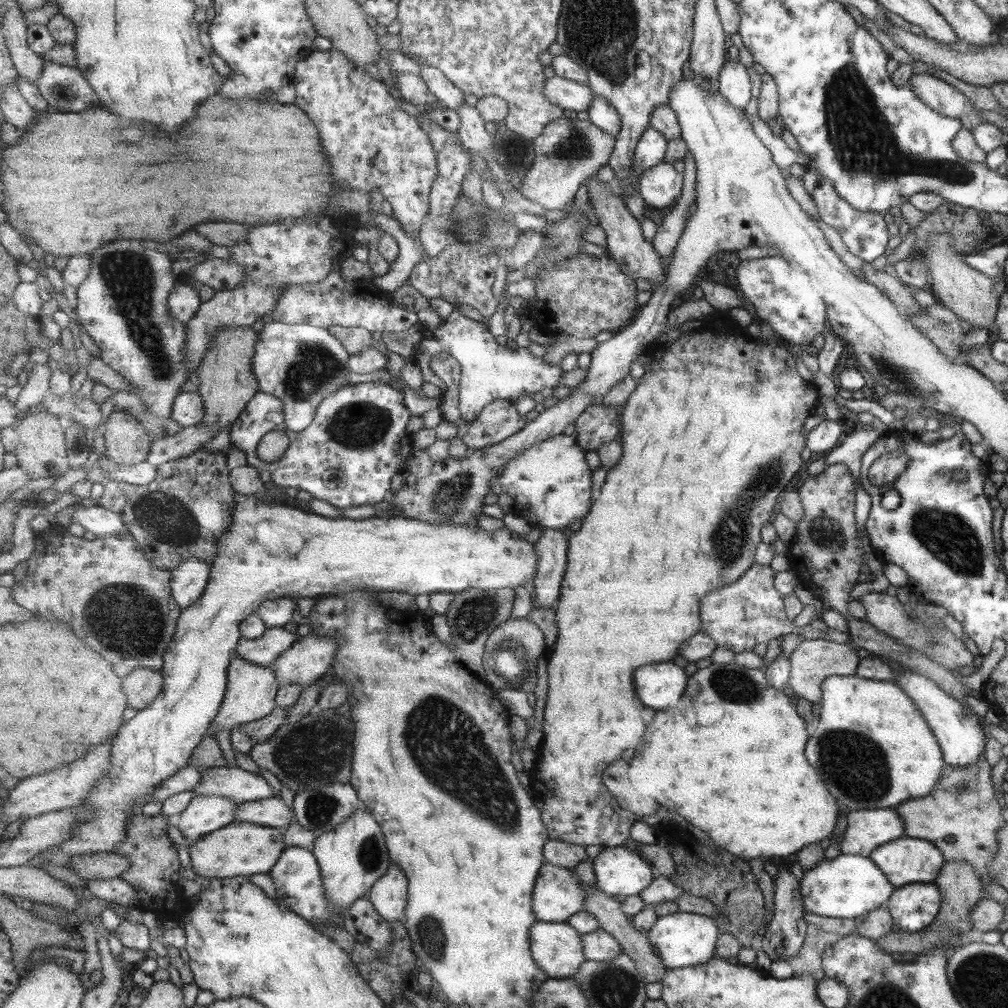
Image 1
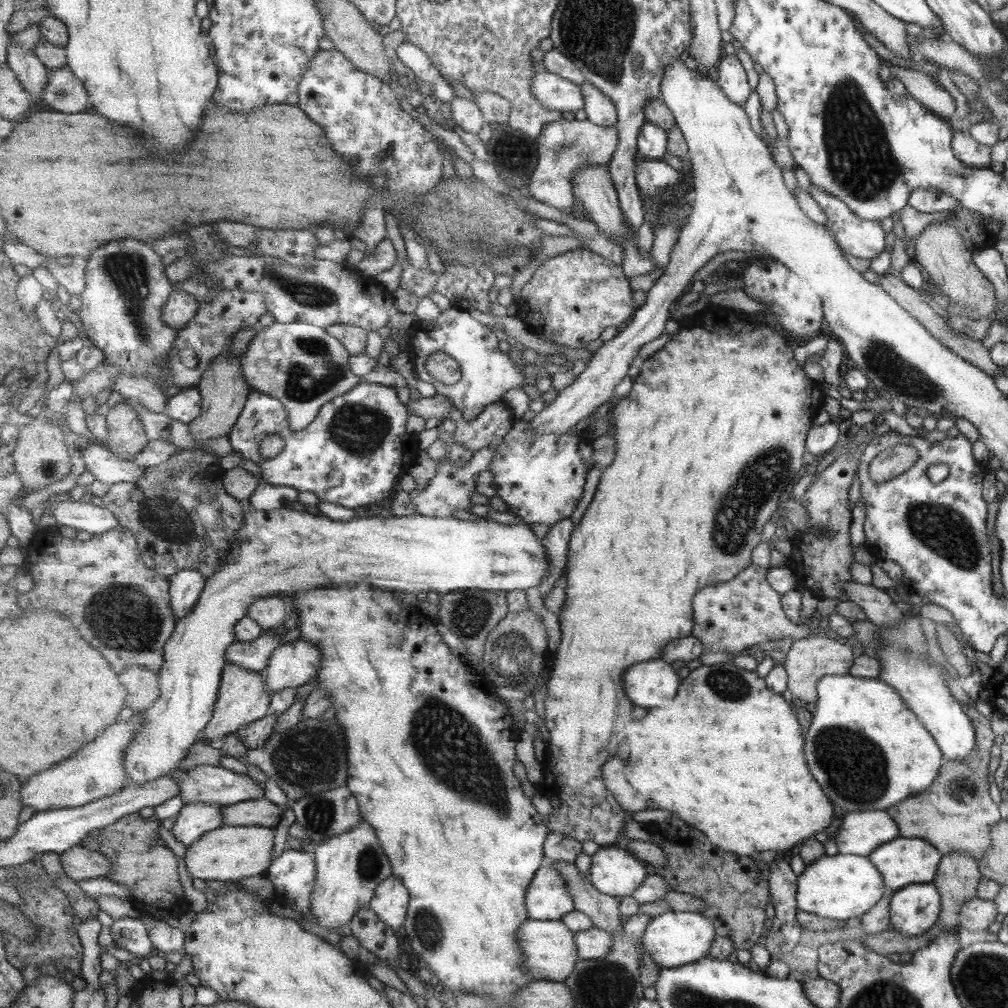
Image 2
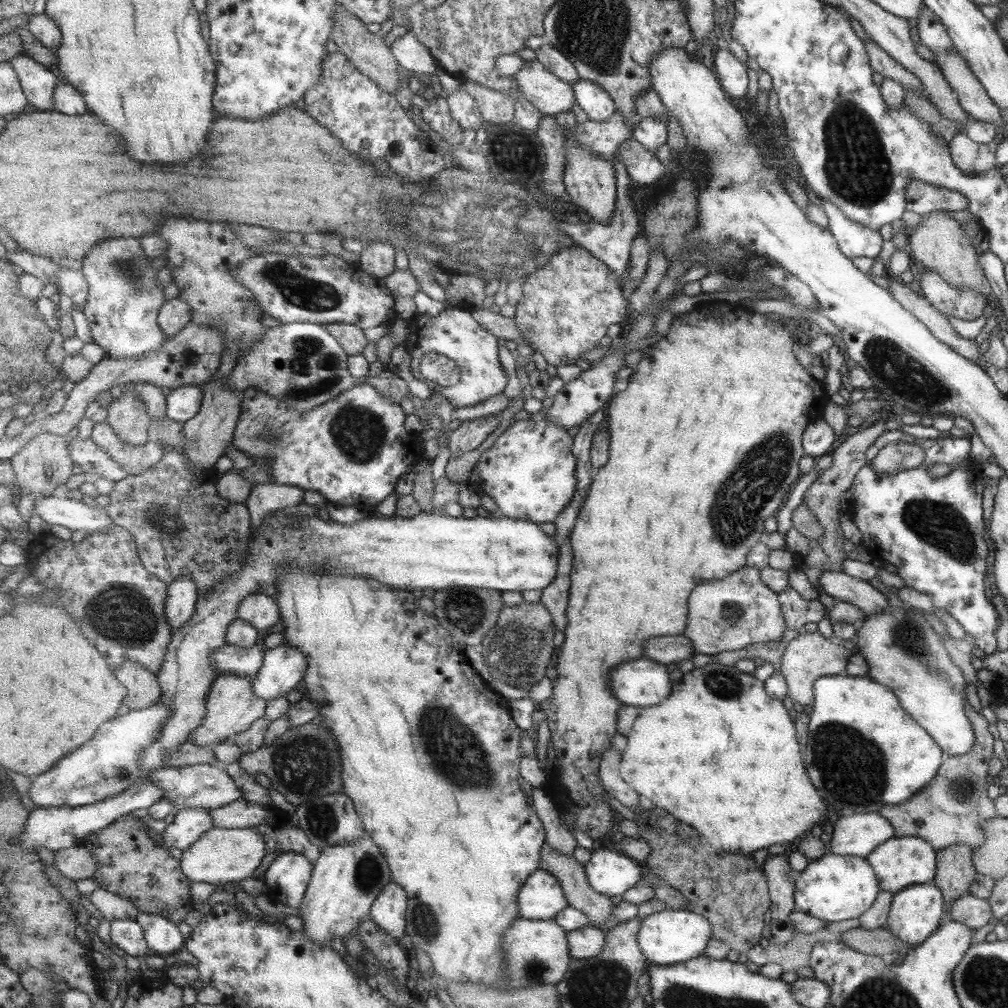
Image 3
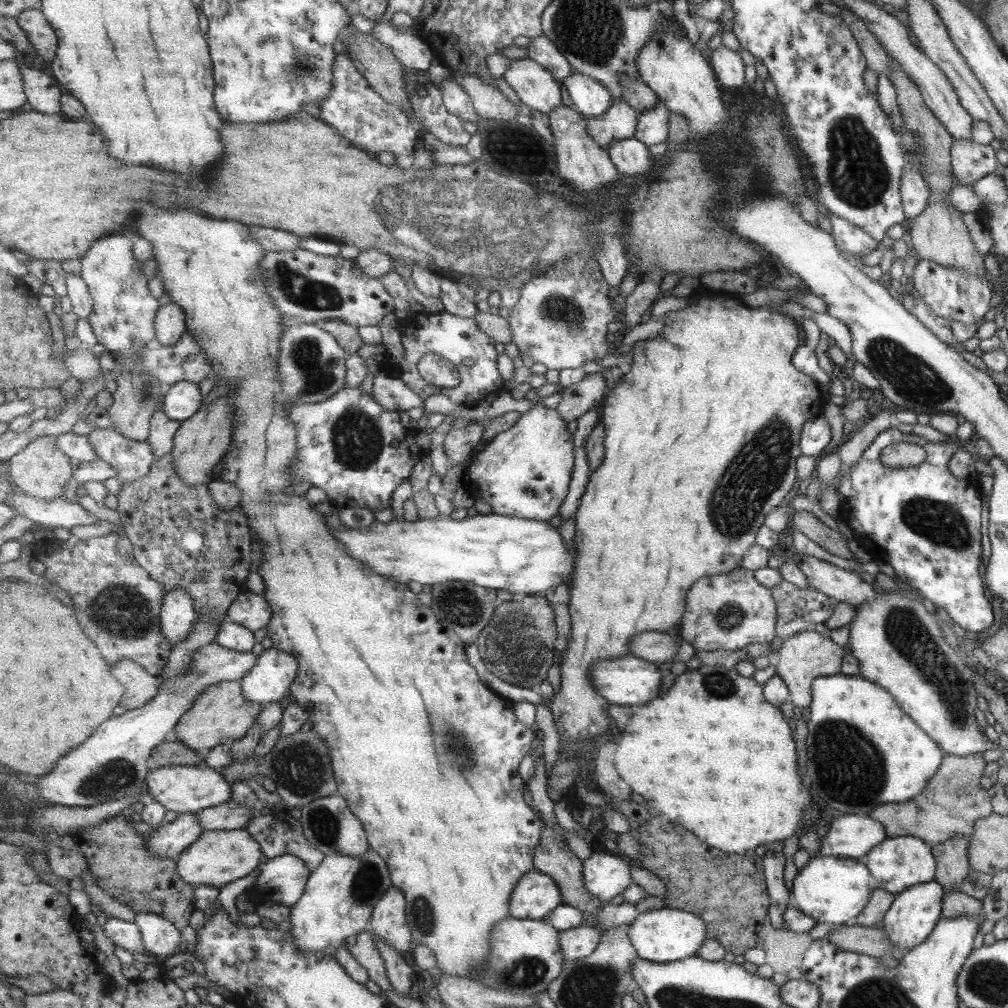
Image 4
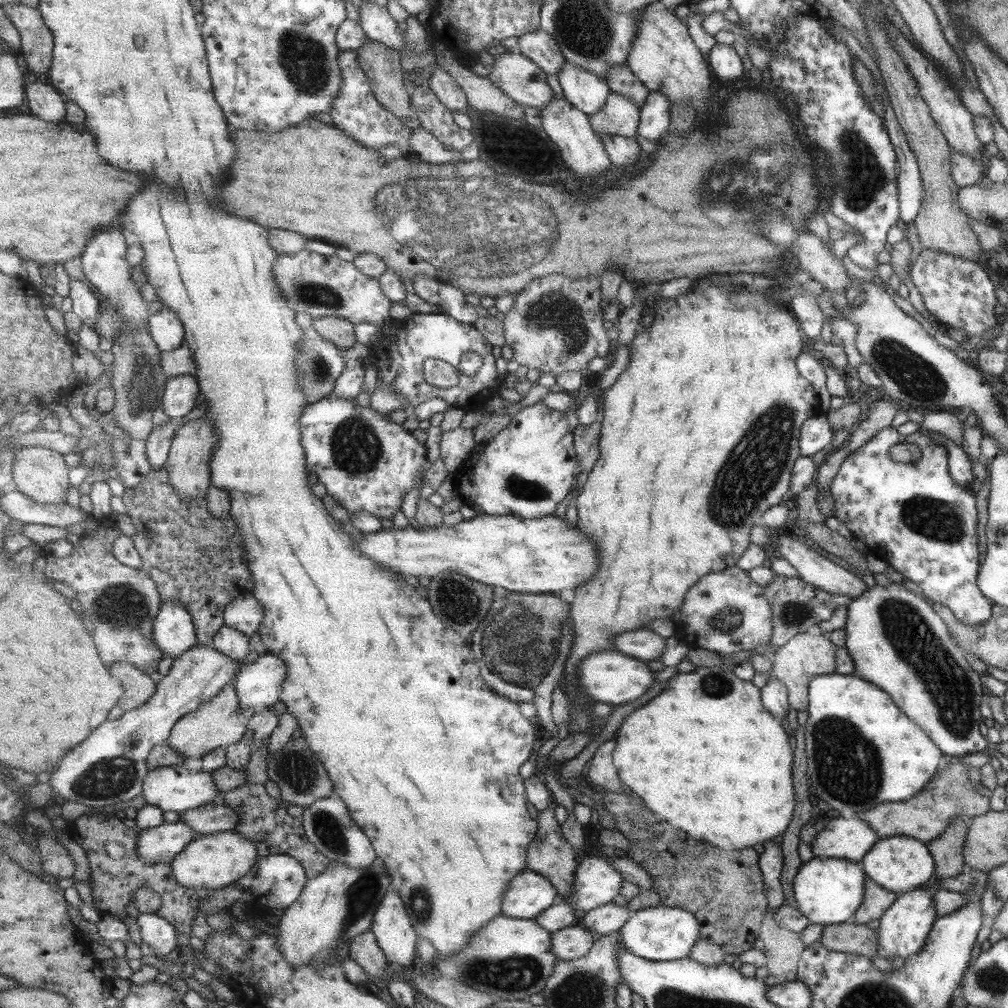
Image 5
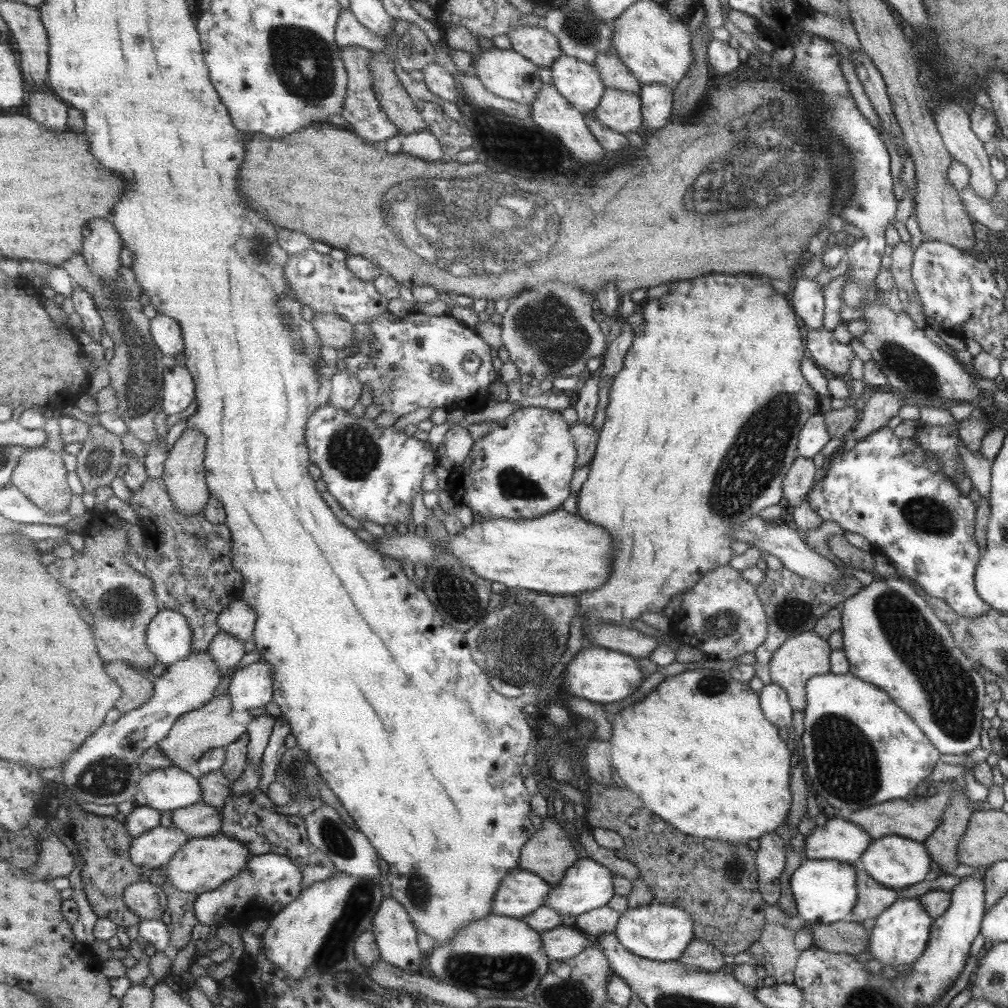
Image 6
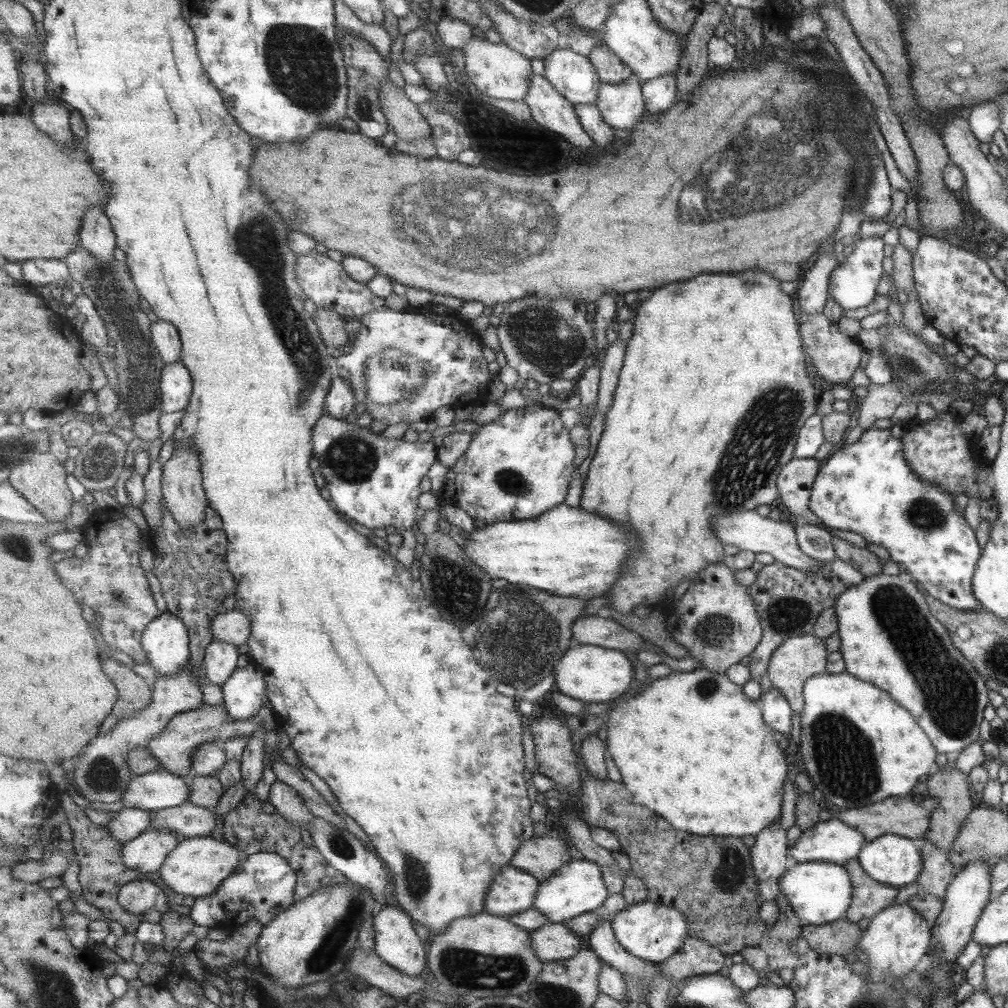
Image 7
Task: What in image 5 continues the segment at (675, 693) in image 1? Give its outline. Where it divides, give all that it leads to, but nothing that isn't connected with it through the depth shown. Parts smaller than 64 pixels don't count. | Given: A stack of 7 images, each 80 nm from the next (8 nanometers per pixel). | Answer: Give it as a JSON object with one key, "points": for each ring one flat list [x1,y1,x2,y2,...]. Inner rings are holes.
{"points":[[614,650,599,652,587,656,578,669,578,681,581,689,591,695,593,701,605,703,610,706,625,704,636,700,651,684,651,672,647,666,635,658]]}

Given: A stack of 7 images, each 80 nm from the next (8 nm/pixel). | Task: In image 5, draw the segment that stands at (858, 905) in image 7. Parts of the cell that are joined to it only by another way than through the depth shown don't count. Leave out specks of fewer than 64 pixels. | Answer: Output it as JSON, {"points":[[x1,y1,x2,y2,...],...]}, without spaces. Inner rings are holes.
{"points":[[869,877,864,878,864,901,853,914,853,922,865,925,870,920,877,920,893,904,895,893,881,888]]}

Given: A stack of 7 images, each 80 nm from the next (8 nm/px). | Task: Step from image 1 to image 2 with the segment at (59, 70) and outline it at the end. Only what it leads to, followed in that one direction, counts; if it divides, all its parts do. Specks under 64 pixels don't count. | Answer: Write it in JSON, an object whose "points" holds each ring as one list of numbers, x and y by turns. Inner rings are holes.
{"points":[[66,66,51,72,44,104,65,114,87,113,91,107,90,94,74,72]]}

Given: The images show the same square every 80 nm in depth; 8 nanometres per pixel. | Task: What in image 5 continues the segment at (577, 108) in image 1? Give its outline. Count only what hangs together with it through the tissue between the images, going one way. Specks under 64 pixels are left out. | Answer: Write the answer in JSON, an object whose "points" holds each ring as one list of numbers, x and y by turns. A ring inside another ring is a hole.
{"points":[[509,51,504,54,495,55,494,65,489,71,483,72,490,81,500,88,509,98,516,100,517,103,541,110,545,108,553,98,553,90,547,84,547,73,530,58,523,53]]}

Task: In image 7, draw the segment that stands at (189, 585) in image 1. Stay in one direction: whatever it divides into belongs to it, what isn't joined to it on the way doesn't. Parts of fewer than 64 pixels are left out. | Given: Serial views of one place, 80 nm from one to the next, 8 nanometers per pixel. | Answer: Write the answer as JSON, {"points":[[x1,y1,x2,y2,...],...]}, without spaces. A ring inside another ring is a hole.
{"points":[[169,610,147,626,142,644,157,677,176,676,191,657,188,627]]}

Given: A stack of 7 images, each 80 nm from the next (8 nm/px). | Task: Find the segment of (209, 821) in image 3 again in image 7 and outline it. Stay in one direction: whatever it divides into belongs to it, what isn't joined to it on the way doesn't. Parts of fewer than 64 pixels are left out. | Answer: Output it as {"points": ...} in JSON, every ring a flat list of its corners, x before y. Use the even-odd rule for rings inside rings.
{"points":[[149,829,137,838,124,843,122,857,125,866,139,872,160,872,179,840,169,832]]}

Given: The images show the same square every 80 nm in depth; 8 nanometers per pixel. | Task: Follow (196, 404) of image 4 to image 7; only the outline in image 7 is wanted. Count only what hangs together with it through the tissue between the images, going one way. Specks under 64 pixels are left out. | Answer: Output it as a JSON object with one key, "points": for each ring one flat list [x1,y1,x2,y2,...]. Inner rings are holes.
{"points":[[183,362,167,363,162,372,162,401,164,412,186,410,194,391,192,374]]}

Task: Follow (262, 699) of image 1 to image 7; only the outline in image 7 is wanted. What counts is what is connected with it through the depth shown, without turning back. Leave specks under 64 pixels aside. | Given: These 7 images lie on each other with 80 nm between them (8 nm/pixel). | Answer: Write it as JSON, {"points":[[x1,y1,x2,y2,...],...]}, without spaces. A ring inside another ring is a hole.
{"points":[[206,706,192,711,176,714,167,723,167,726,146,744,148,752,155,756,161,763,161,770,172,772,185,778,187,772,193,768,193,753,195,749,206,742,215,742,217,738,226,737,227,740,239,737,247,737,255,734,258,730,255,726,223,726,223,722,232,720,223,706]]}

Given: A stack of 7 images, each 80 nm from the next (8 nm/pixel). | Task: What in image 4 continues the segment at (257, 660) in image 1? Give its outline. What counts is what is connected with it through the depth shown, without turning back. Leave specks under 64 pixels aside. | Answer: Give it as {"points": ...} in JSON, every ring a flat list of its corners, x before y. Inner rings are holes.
{"points":[[218,643,201,646,197,654,193,654,193,666,189,667,184,675,163,681,157,698,153,698,153,701,149,701,140,709,127,710,123,715,113,716,105,721,96,728,97,734,93,734,89,742,81,744,71,754,61,758,55,772,35,782,39,801,68,807,89,807,121,800,141,792,153,768,153,751,160,744,172,739,180,718,195,706,195,701,209,687,225,680,241,681,257,666,258,655,259,650,241,653]]}

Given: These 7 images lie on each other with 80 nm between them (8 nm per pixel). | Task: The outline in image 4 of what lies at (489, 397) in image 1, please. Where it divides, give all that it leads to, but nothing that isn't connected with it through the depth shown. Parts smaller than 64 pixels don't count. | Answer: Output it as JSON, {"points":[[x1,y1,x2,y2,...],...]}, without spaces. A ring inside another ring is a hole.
{"points":[[419,312,414,323,401,332,401,341,404,347,404,356,395,361,388,353,383,361,396,362,399,365,400,373,392,373,401,379,410,389,417,393,422,400,427,400,431,394,444,394,454,402,473,406,479,400,483,400,487,394,498,392,504,389,504,380,497,368,497,350,495,350,495,340,485,331,480,329,478,322,473,318,463,318,450,312,431,313],[429,353,435,353,452,362,459,370,461,382,453,389,442,389,427,382,421,374,420,360],[470,358,474,361,472,367,463,365,463,360]]}

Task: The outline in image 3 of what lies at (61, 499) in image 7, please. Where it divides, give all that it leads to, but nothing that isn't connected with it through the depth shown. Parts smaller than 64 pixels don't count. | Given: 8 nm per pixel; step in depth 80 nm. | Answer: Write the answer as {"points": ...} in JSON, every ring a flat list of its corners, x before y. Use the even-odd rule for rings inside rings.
{"points":[[45,431,30,440,10,461,15,474,15,483,24,492,35,496,52,496,55,488,69,482,73,476,75,461,69,452,67,439]]}

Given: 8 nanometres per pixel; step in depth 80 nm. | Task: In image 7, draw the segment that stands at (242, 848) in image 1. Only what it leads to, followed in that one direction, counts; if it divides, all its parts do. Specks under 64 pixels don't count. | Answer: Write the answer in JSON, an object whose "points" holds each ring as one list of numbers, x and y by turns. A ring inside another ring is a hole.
{"points":[[207,835,204,837,185,838,167,857,160,868,160,875,167,886,175,892,202,898,217,892,222,882,229,878,246,855,228,841,219,841]]}

